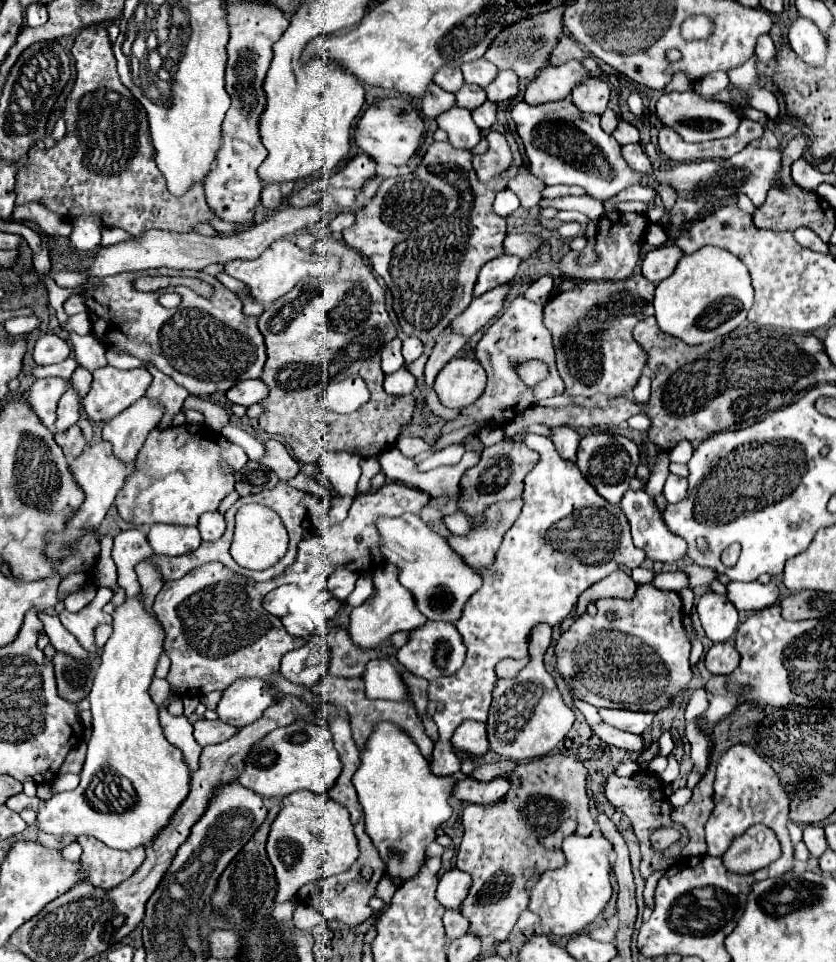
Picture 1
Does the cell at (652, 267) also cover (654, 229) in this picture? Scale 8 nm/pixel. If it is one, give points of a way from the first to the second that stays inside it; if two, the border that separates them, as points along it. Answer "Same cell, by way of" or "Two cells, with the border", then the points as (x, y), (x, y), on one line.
Two cells, with the border (647, 248), (659, 248), (659, 246), (664, 246), (666, 245), (666, 243), (671, 241)

